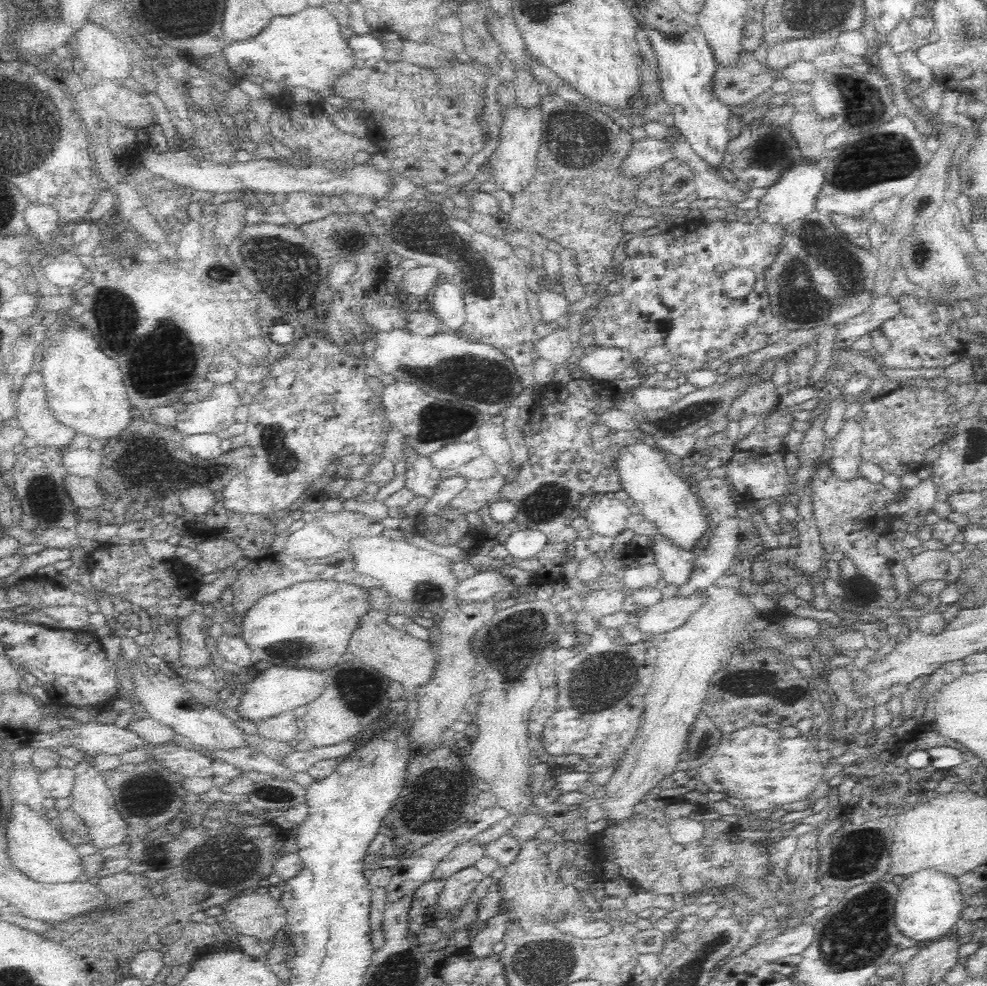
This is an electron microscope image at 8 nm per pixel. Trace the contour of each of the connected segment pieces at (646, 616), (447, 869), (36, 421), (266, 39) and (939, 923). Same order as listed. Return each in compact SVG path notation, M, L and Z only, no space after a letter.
M673 593L664 595L651 607L634 611L634 625L644 638L670 632L684 624L687 616L701 605L703 594L690 598L678 598Z
M469 842L452 849L432 872L432 879L447 879L456 871L473 866L484 856L485 846Z
M39 369L24 377L14 410L26 442L60 449L71 444L75 430L59 423L52 414Z
M306 8L294 16L274 16L272 22L258 34L240 42L224 42L225 57L230 68L237 74L254 74L264 78L266 84L285 87L288 92L296 90L301 96L319 96L330 100L329 84L335 76L345 73L353 66L353 54L348 50L348 42L342 40L341 28L334 17L322 8Z
M934 869L920 870L900 884L900 896L895 906L896 926L921 945L952 932L963 907L960 883L955 876Z

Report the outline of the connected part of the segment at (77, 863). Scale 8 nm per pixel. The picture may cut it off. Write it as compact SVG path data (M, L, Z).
M13 799L5 824L8 854L12 864L36 882L71 883L83 877L84 865L79 846L65 840L51 825L51 808L34 809L30 804Z

